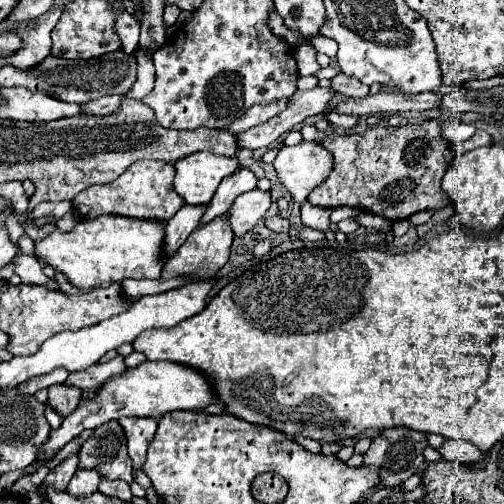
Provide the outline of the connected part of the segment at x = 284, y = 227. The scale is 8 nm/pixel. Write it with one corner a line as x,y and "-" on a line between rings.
267,217
265,225
267,225
271,231
275,231
275,233
287,233
287,231
293,229
291,221
289,221
289,219
283,219
283,217

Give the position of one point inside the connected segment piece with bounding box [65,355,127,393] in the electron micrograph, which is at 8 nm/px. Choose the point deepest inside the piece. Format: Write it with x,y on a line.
94,378

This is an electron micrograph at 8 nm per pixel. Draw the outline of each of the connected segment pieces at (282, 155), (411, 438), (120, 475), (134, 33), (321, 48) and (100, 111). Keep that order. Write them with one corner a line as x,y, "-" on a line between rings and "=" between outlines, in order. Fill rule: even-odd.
301,141
293,147
281,147
273,165
279,181
287,187
293,201
301,205
307,195
329,177
333,157
321,143
=
391,427
391,429
383,429
371,443
371,447
365,453
365,465
375,465
381,471
381,485
385,487
393,487
397,483
403,483
405,479
409,479
423,463
423,451
429,447
427,443
427,433
409,429
409,427
=
117,421
95,429
95,435
79,449
79,469
95,469
103,479
123,479
133,483
127,437
=
125,9
117,13
115,31
123,43
125,53
133,53
139,47
139,21
133,19
133,15
129,15
=
317,37
317,39
313,39
313,45
315,45
315,49
319,51
319,53
325,53
325,55
329,55
329,57
335,57
337,55
337,49
339,49
339,45
337,45
337,41
333,41
333,39
329,39
329,37
=
113,95
101,97
97,101
89,101
83,105
87,115
109,115
109,113
115,113
119,107
121,107
121,97
113,97

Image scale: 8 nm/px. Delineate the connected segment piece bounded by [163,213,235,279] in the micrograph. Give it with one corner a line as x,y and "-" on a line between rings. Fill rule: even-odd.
227,213
205,223
199,225
189,237
187,241
179,247
179,251
165,263
163,267
163,277
177,277
177,275
195,275
195,279
209,279
217,273
219,267
223,267
229,259
229,251
231,251
231,243
233,243
233,229
229,225
229,217

